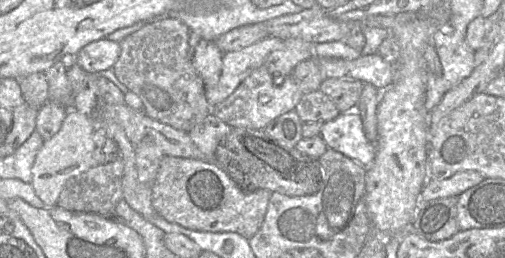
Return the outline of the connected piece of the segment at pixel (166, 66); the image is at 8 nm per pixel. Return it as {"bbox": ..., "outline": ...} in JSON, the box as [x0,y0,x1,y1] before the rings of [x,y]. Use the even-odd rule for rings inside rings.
{"bbox":[112,17,213,132],"outline":[[[173,17],[146,24],[119,42],[120,55],[112,68],[118,80],[140,97],[148,117],[184,132],[213,114],[191,58],[190,32],[185,23]]]}

